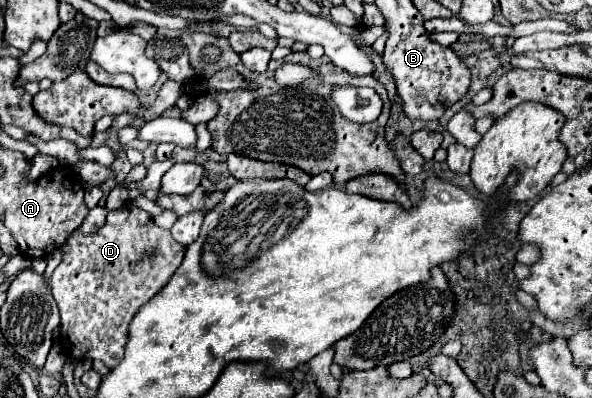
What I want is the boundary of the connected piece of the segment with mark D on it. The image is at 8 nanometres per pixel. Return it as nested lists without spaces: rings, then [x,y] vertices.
[[[126,203],[120,209],[108,211],[104,227],[96,229],[92,235],[74,231],[62,249],[62,263],[54,269],[50,277],[52,295],[58,303],[62,317],[62,345],[70,359],[82,361],[102,361],[108,369],[114,369],[120,359],[124,359],[124,347],[128,341],[128,327],[136,317],[138,309],[150,301],[174,275],[184,259],[184,247],[176,243],[168,229],[154,225],[152,217],[140,209],[136,203]]]

